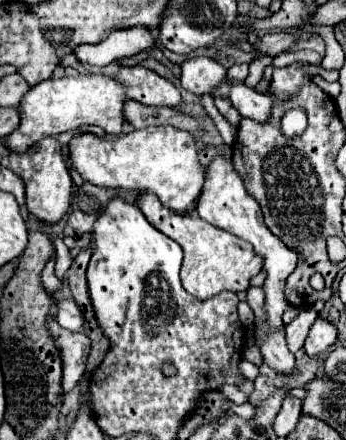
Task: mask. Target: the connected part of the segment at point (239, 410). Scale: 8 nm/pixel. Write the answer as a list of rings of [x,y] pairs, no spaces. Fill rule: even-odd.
[[[227,400],[227,403],[229,403],[230,410],[243,419],[249,420],[252,419],[255,415],[255,407],[251,405],[249,402],[242,405],[236,405],[232,401]]]

